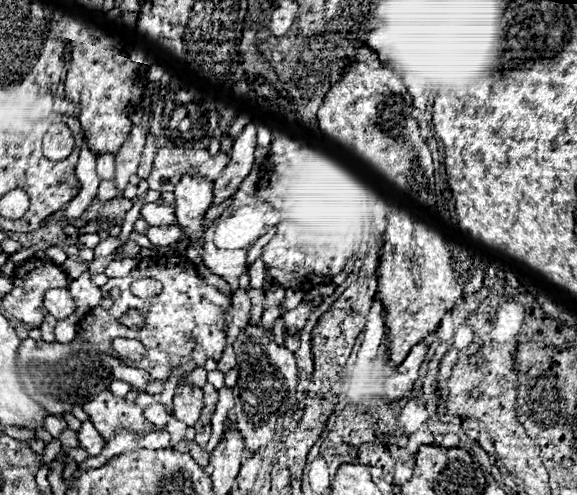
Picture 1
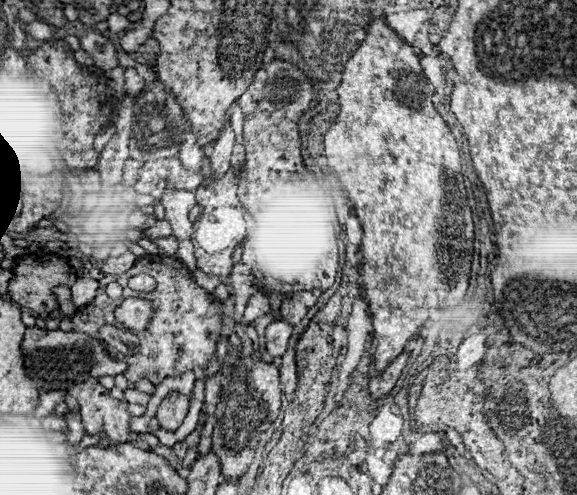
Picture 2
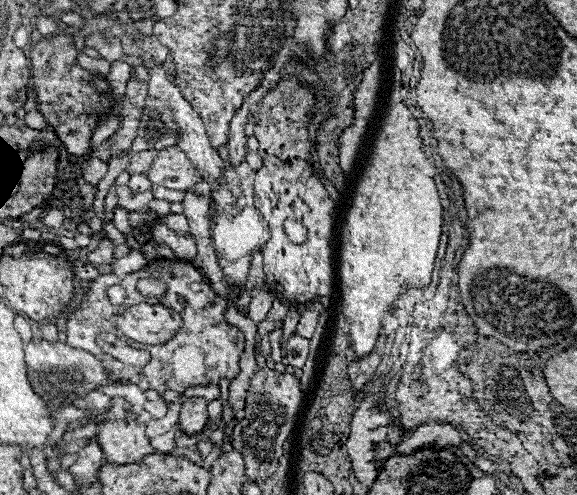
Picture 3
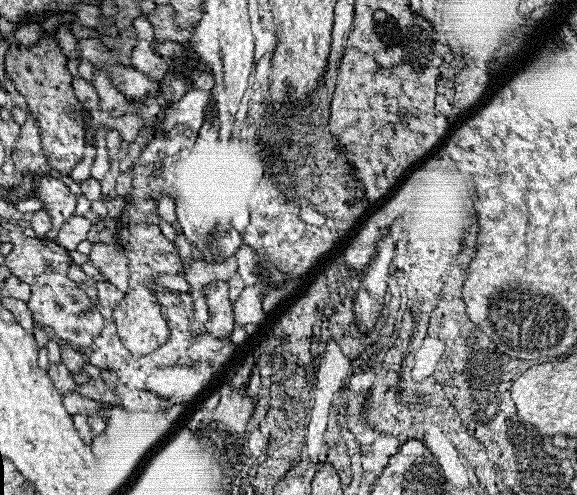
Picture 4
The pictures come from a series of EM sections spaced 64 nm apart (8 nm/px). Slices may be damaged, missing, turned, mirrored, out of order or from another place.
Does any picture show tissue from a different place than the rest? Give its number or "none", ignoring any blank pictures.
none

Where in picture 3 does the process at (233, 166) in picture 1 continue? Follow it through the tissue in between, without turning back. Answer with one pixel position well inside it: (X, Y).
(237, 142)

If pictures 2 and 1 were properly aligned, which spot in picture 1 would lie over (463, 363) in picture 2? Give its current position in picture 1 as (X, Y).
(491, 348)

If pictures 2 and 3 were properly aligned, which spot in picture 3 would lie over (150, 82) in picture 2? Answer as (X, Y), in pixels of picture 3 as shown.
(155, 80)

